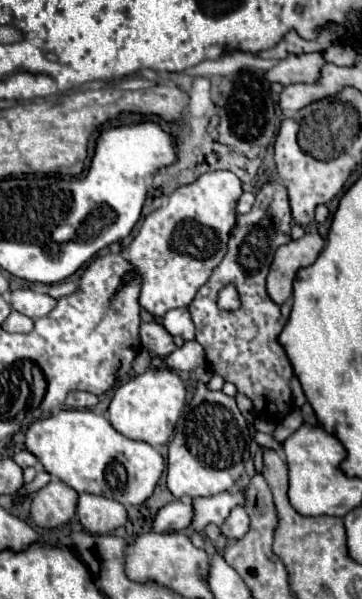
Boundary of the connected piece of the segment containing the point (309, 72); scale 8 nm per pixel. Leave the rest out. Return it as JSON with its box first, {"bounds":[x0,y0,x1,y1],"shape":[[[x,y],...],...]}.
{"bounds":[266,51,326,85],"shape":[[[320,51],[288,55],[286,59],[278,61],[278,65],[266,73],[266,79],[270,79],[270,83],[276,81],[282,85],[316,83],[320,79],[324,63],[326,63],[326,59],[324,59],[324,53],[320,53]]]}

